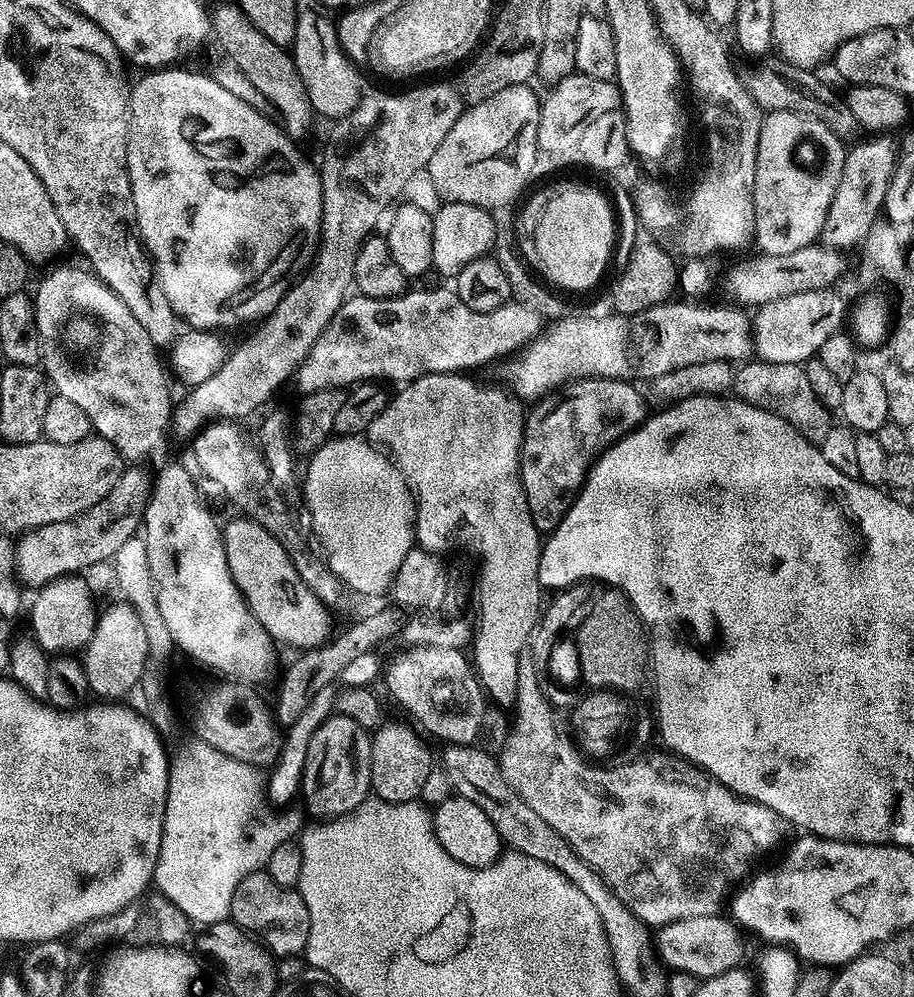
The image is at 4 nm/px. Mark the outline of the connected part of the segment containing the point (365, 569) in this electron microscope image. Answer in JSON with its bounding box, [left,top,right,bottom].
[304,435,416,596]

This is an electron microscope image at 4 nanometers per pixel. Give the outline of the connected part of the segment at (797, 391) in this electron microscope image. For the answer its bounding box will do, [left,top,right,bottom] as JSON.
[734,359,834,446]

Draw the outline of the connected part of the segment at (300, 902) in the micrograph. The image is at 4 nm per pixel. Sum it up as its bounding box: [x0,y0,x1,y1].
[230,870,310,957]

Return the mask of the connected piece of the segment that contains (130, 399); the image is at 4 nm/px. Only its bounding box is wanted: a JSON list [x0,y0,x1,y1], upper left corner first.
[34,264,174,462]

